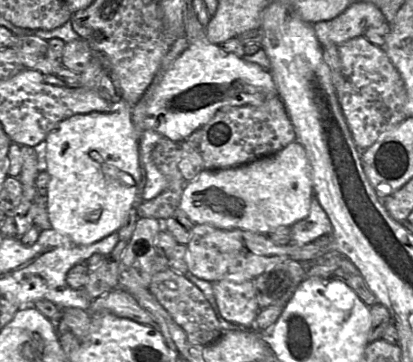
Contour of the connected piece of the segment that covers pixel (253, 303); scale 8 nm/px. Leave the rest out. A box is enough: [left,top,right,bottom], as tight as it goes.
[212,280,259,329]

